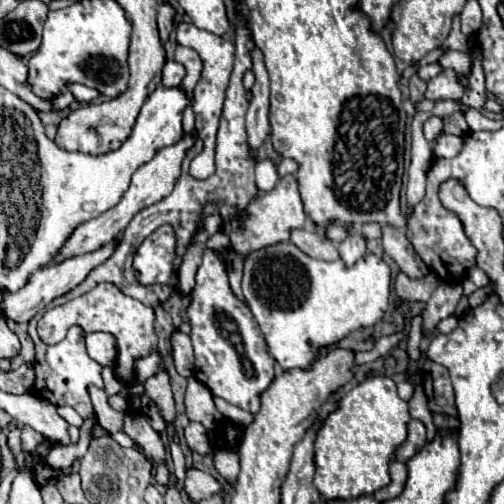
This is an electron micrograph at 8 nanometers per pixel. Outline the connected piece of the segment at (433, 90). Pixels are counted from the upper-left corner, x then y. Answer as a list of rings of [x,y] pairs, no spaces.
[[[442,70],[436,78],[428,80],[428,90],[426,90],[426,98],[428,100],[460,100],[464,94],[464,86],[460,82],[460,74],[456,70]]]

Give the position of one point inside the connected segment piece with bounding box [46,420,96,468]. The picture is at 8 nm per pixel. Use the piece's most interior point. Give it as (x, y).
(60, 456)

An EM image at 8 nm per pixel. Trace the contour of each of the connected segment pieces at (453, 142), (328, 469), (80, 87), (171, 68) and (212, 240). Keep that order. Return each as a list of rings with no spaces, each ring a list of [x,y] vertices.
[[[440,134],[434,144],[434,156],[438,158],[452,158],[462,150],[462,138],[452,134]]]
[[[372,376],[354,386],[344,394],[342,406],[332,412],[318,430],[314,442],[314,486],[318,492],[326,500],[352,500],[388,486],[388,468],[398,446],[406,442],[408,422],[408,404],[398,396],[394,380],[388,376]]]
[[[68,84],[68,90],[74,94],[74,98],[76,98],[78,102],[86,102],[86,104],[100,96],[98,90],[88,88],[88,86],[84,86],[84,84]]]
[[[166,62],[164,64],[164,70],[162,70],[162,86],[180,86],[182,80],[186,76],[186,68],[180,64],[180,62]]]
[[[220,230],[220,232],[216,232],[214,236],[210,236],[208,238],[208,242],[206,242],[206,248],[210,248],[210,250],[228,250],[228,238],[226,238],[226,234]]]

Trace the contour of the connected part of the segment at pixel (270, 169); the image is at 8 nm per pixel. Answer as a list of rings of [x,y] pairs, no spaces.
[[[272,160],[256,162],[256,186],[260,192],[270,192],[278,184],[280,176],[276,172],[276,164]]]

